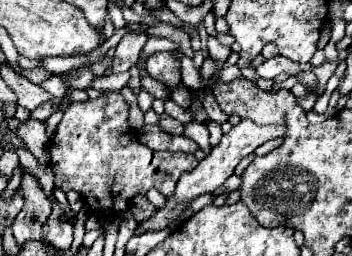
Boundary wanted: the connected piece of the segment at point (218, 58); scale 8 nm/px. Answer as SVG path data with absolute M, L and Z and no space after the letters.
M209 36L207 40L207 47L209 55L214 59L215 70L211 75L210 80L218 74L223 68L224 62L227 60L229 55L232 53L230 46L220 44L215 37Z

